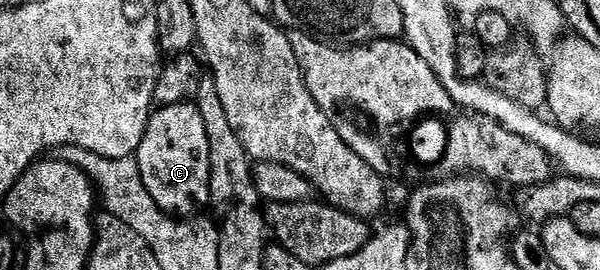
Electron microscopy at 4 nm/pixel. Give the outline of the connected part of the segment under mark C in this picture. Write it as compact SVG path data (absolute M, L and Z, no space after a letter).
M194 103L156 107L134 157L139 164L145 190L149 190L153 202L157 202L160 210L168 216L195 218L202 208L212 207L209 133L205 130L201 110Z

